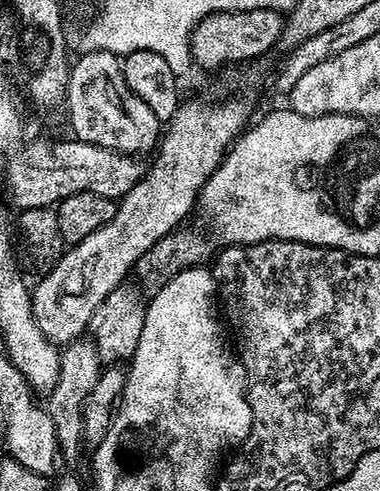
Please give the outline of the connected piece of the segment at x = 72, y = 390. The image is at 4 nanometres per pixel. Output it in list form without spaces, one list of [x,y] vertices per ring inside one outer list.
[[[81,338],[63,345],[60,353],[60,373],[54,390],[47,393],[46,407],[48,416],[54,422],[54,434],[59,455],[68,464],[76,464],[80,455],[86,452],[84,443],[84,403],[90,398],[90,390],[94,390],[94,382],[98,382],[102,371],[102,361],[95,344],[91,339]]]

